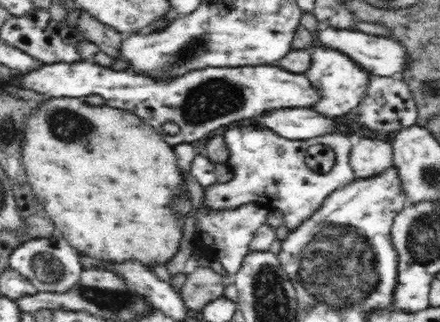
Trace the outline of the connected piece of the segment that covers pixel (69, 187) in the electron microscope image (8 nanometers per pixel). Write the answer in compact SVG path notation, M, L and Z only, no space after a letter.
M52 97L44 106L38 106L38 112L34 116L29 115L25 119L25 134L24 144L21 144L21 158L23 166L26 166L26 174L28 174L28 182L36 194L36 198L40 200L40 204L46 208L46 212L50 214L50 218L56 224L56 232L60 234L68 234L62 236L64 240L68 240L70 246L78 248L78 253L92 254L92 258L102 258L104 262L122 262L128 258L136 258L136 262L144 262L144 266L156 266L158 264L165 265L170 261L174 254L180 248L180 240L182 240L182 230L185 224L185 218L180 218L178 214L174 214L174 210L170 208L174 198L178 198L184 190L185 179L180 174L180 168L176 164L176 154L171 145L162 140L160 133L154 127L147 125L135 113L110 108L107 104L104 106L88 106L86 102L82 102L80 98L70 97Z

